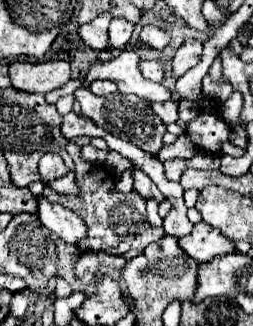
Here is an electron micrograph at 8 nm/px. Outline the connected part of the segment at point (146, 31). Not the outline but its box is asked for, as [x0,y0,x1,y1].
[140,25,172,49]

